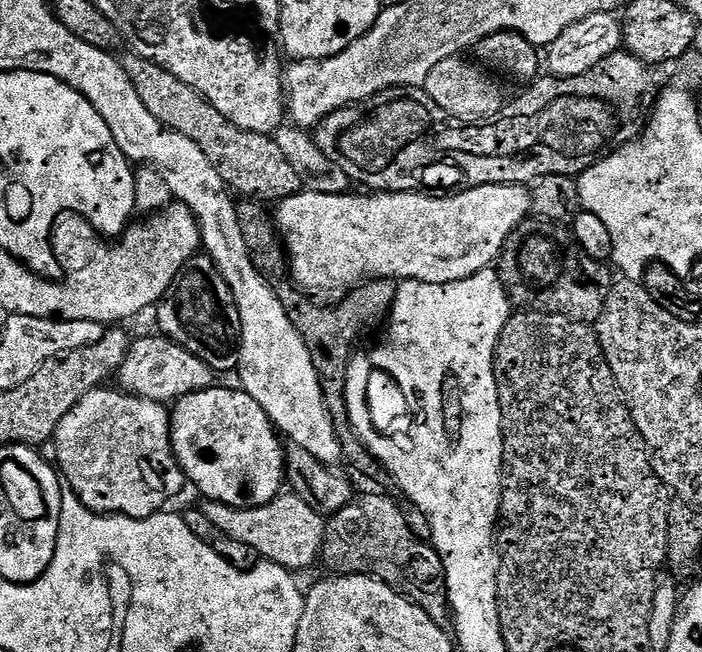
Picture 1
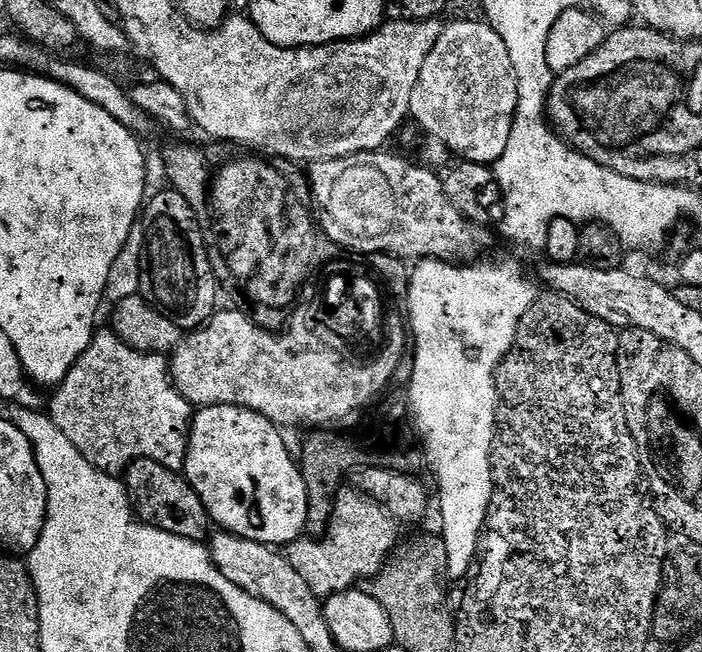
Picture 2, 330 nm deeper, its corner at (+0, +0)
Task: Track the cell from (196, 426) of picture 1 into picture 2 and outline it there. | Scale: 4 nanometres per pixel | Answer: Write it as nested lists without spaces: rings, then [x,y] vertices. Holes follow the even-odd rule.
[[[233,404],[199,409],[190,420],[188,456],[184,459],[183,471],[189,486],[204,503],[207,515],[213,521],[216,519],[223,531],[273,548],[287,546],[301,537],[307,520],[306,484],[280,432],[281,429],[262,414]]]

